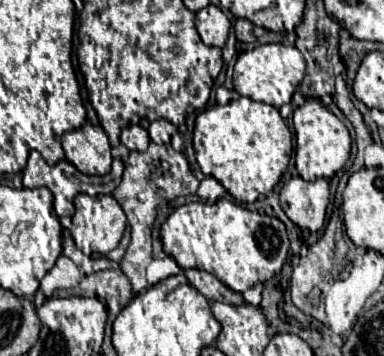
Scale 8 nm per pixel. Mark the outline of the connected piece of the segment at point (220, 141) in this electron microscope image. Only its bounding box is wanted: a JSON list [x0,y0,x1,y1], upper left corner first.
[194,96,292,202]

